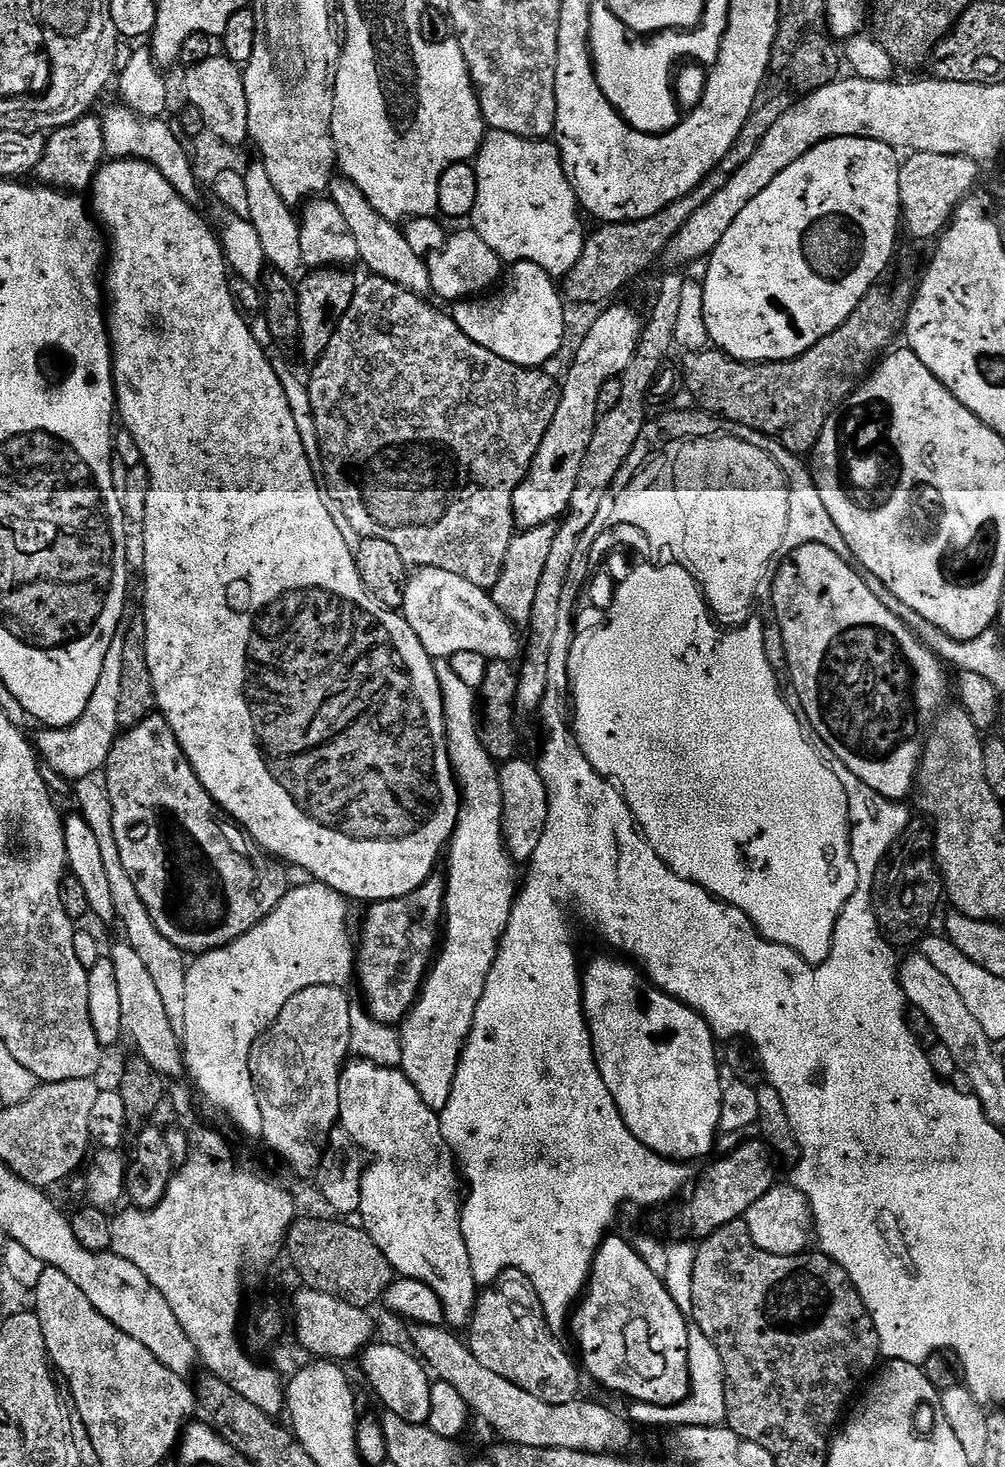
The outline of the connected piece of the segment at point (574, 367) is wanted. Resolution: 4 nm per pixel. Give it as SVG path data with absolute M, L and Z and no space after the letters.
M613 303L613 308L605 307L600 317L588 328L588 337L576 348L572 356L572 365L568 368L560 390L560 405L554 410L554 422L550 422L550 430L542 438L542 446L538 446L538 454L534 458L532 468L524 477L512 495L512 519L517 529L537 528L543 524L551 524L559 521L570 506L570 494L574 491L574 482L578 482L578 469L582 466L582 458L586 458L590 438L596 429L598 413L596 403L598 393L602 386L606 386L608 380L614 380L624 375L626 366L634 358L636 348L640 344L642 331L642 316L639 316L632 308L624 304Z

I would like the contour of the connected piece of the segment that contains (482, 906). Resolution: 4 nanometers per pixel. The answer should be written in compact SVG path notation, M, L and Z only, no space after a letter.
M447 658L435 661L438 686L442 690L444 703L444 734L448 737L448 757L452 763L452 775L460 789L460 813L456 828L446 849L448 872L444 886L444 918L442 921L442 943L433 959L420 996L402 1021L399 1029L402 1042L402 1058L399 1069L418 1090L422 1102L439 1114L450 1102L450 1090L454 1090L454 1074L458 1074L458 1062L468 1042L474 1022L474 1010L482 1002L482 990L486 990L486 978L494 966L494 958L500 949L500 939L510 922L512 904L516 901L518 876L507 848L504 847L504 795L500 789L498 764L483 749L478 731L478 696L470 686L465 686L454 674Z

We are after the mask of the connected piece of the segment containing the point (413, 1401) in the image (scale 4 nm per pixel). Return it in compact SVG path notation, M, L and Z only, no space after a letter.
M374 1342L361 1353L360 1362L369 1384L387 1411L410 1425L428 1423L433 1402L433 1381L426 1376L424 1364L419 1359L407 1355L396 1346Z

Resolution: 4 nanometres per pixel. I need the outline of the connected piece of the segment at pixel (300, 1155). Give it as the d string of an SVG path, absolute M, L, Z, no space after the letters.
M310 986L306 990L298 990L286 1006L282 1006L282 1014L261 1036L252 1044L252 1053L248 1059L248 1073L252 1075L252 1081L258 1094L258 1106L262 1106L262 1140L266 1142L294 1171L300 1176L315 1177L316 1171L324 1160L324 1152L328 1149L328 1139L334 1129L338 1127L340 1119L340 1103L338 1102L338 1086L340 1085L340 1071L344 1069L346 1061L350 1056L350 1006L353 1001L347 996L344 988L334 986Z

